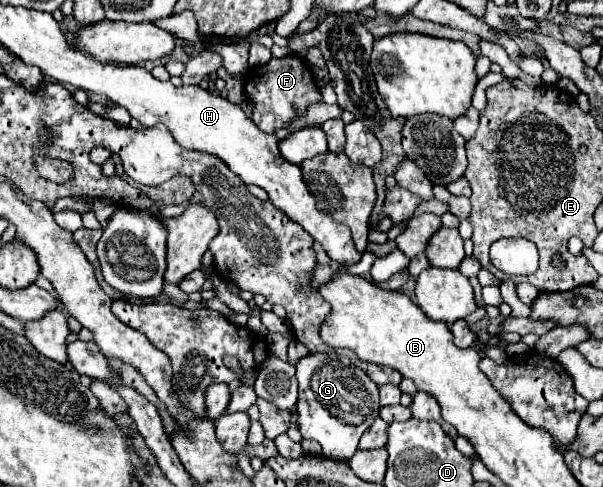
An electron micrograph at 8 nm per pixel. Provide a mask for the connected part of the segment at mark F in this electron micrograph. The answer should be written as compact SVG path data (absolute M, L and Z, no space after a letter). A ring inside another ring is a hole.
M288 55L282 59L272 57L266 65L256 67L256 71L252 67L246 75L244 91L246 91L248 99L254 103L252 121L264 133L274 133L276 129L284 127L294 117L300 117L310 103L322 101L322 95L314 81L312 71L308 69L306 61L298 55Z

